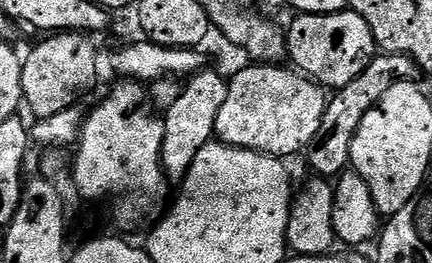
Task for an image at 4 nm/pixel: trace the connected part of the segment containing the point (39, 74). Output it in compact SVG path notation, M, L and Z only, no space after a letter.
M62 31L50 34L33 52L24 56L21 64L23 73L24 106L34 111L37 119L55 117L63 109L78 106L84 91L93 87L97 79L97 47L88 34L80 31Z

